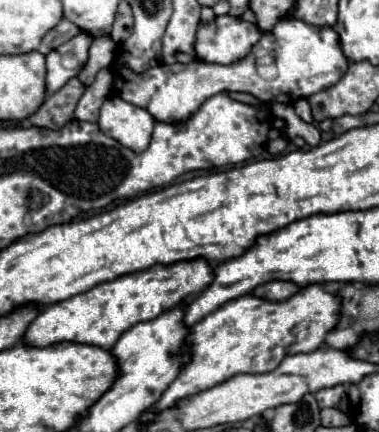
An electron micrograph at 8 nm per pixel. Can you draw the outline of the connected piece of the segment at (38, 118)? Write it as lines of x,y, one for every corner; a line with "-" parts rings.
77,77
69,79
69,83
65,83
65,87
61,87
57,93
47,95
39,111
31,115
31,123
37,127
57,129
73,121
77,101
81,99
83,91
85,91
85,85

